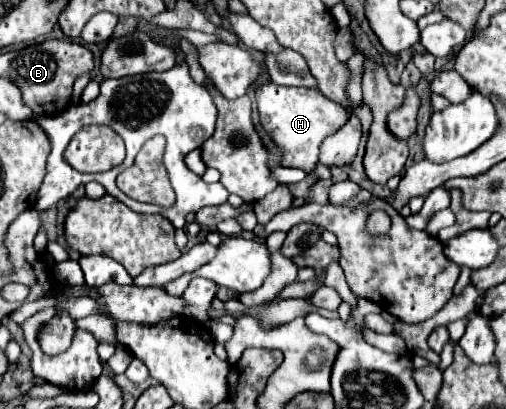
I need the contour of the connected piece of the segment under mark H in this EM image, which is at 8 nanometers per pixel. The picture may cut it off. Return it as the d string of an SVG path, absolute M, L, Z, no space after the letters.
M271 81L257 85L259 123L269 131L273 143L281 149L281 165L311 172L317 165L319 145L327 135L333 135L349 119L347 109L323 97L315 87L283 87Z

